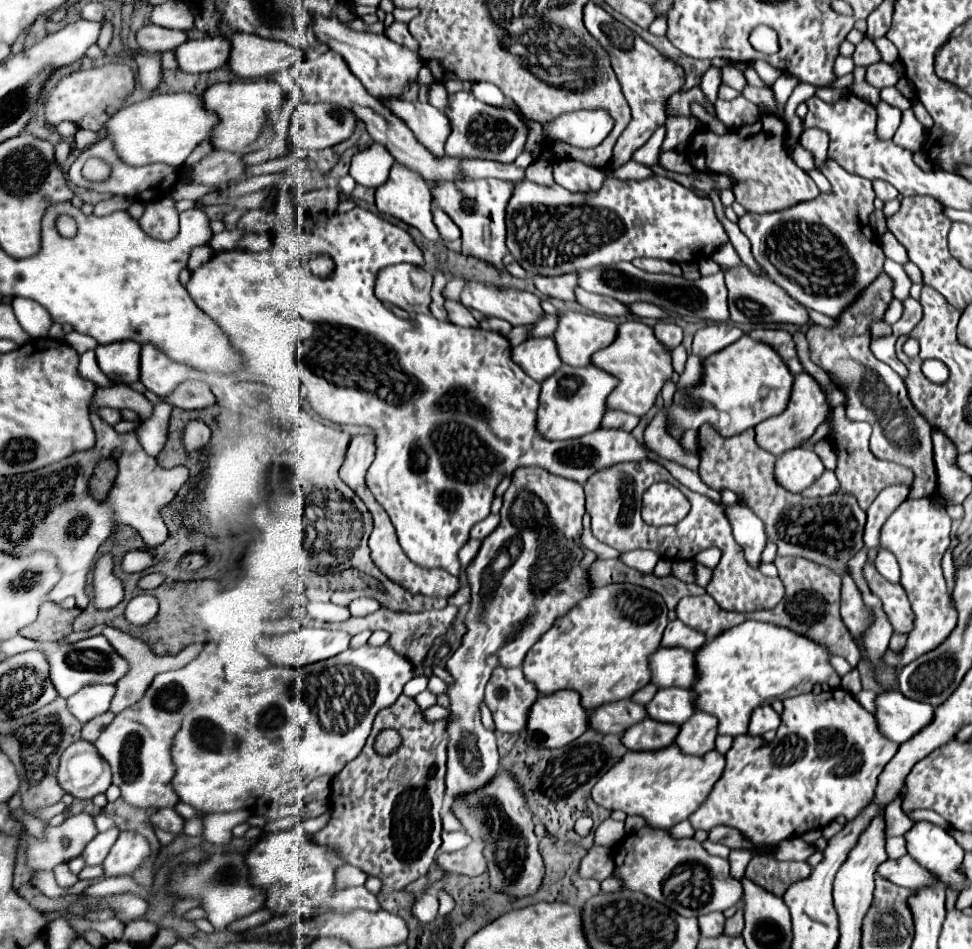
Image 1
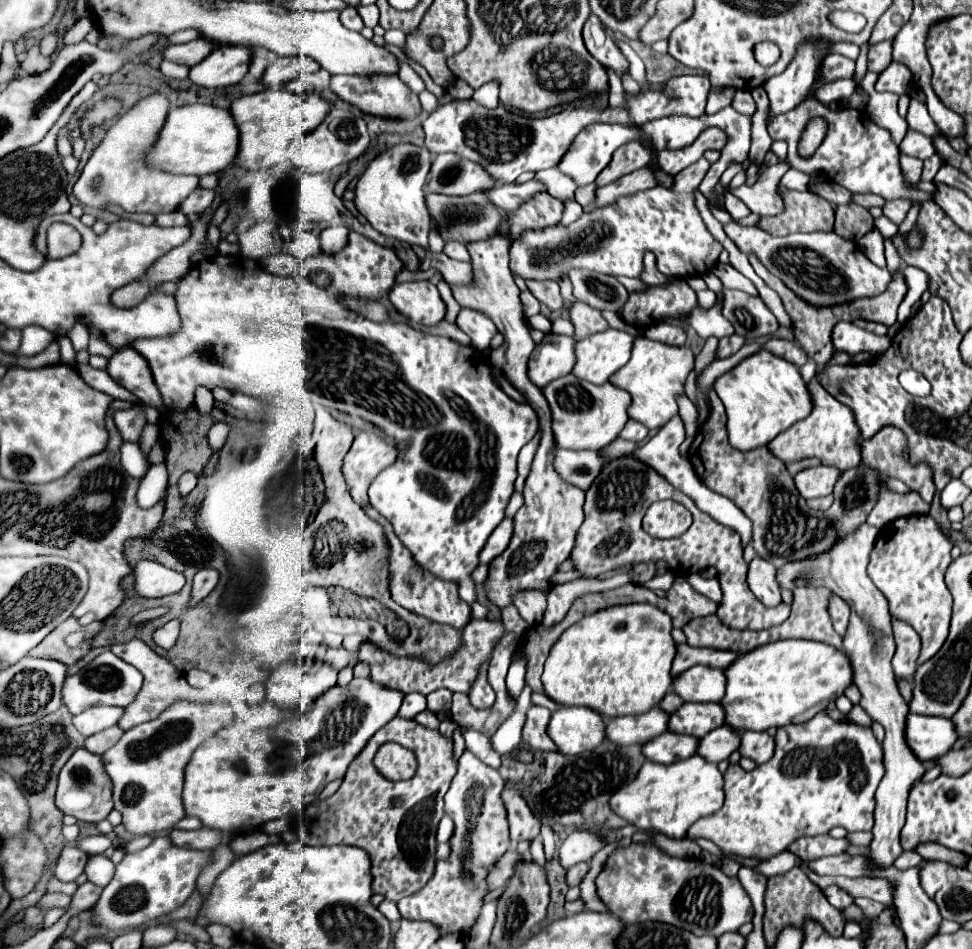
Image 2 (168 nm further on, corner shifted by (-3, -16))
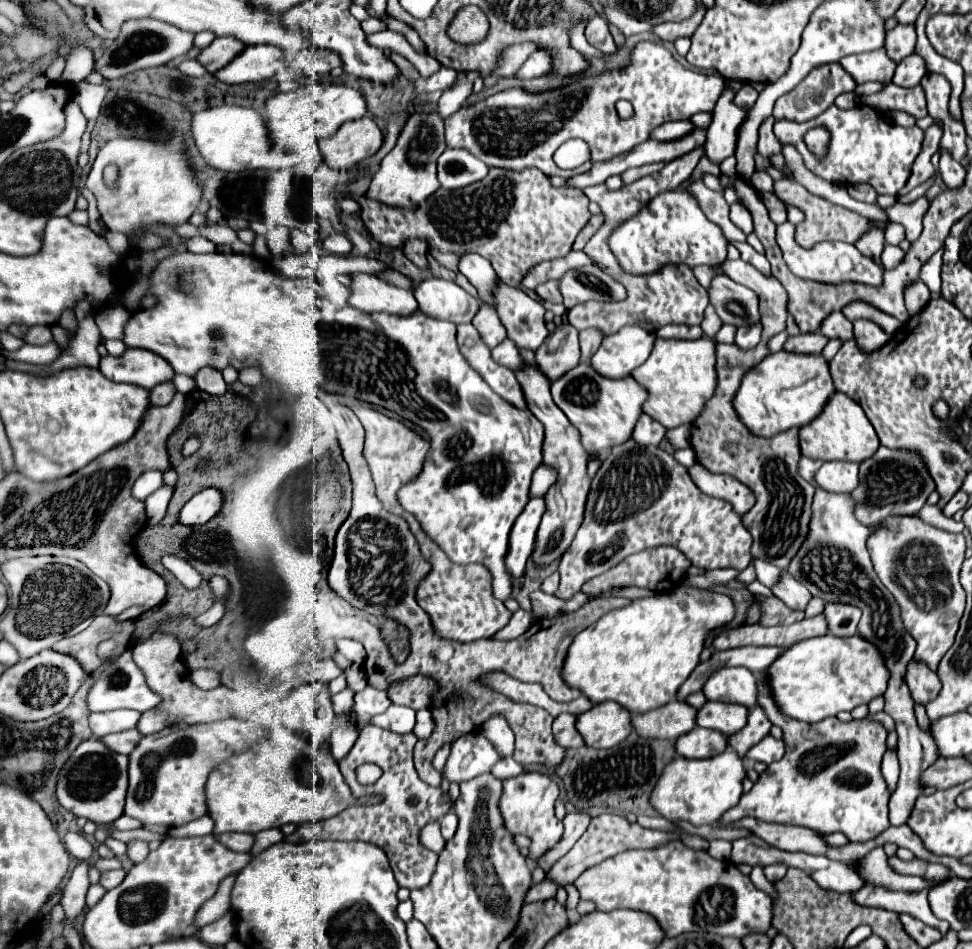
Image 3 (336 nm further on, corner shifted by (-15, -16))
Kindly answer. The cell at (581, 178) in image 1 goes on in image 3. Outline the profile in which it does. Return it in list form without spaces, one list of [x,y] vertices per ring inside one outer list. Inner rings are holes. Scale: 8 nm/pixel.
[[[587,328],[587,330],[579,332],[581,354],[583,354],[583,356],[581,356],[581,360],[583,360],[583,362],[587,362],[587,360],[593,356],[593,352],[599,348],[601,340],[603,340],[603,332],[595,332],[595,330],[591,330],[591,328]]]

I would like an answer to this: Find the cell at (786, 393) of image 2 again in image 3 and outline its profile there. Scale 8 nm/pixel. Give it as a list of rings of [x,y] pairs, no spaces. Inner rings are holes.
[[[779,350],[761,360],[751,368],[733,398],[739,420],[749,428],[751,434],[771,438],[789,428],[809,424],[823,410],[827,398],[835,392],[829,374],[829,364],[821,354],[793,354]]]

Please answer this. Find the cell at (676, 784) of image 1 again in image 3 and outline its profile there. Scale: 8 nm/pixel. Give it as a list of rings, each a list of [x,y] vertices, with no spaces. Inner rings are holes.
[[[727,748],[719,756],[705,758],[705,760],[687,760],[677,756],[667,768],[663,770],[663,776],[659,776],[649,804],[653,810],[671,820],[671,822],[691,822],[693,826],[703,826],[703,824],[713,824],[721,818],[723,812],[733,808],[739,798],[741,798],[741,780],[745,778],[745,768],[741,758]]]

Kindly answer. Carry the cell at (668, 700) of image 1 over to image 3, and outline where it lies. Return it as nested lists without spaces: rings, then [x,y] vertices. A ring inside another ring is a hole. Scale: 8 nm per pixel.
[[[705,702],[705,706],[697,712],[697,726],[717,730],[723,736],[739,732],[745,726],[745,722],[747,722],[747,708],[739,704]]]

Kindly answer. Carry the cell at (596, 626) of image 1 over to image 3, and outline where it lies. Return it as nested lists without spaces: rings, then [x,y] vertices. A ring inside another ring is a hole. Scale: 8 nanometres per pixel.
[[[677,586],[673,592],[661,594],[657,598],[633,600],[629,606],[611,610],[609,614],[601,616],[591,628],[585,628],[573,638],[573,644],[569,646],[563,662],[561,678],[567,686],[587,696],[593,704],[613,700],[627,708],[631,714],[649,712],[675,700],[679,686],[699,664],[699,654],[703,650],[705,638],[711,634],[711,630],[729,624],[733,614],[733,602],[727,596],[687,586]]]

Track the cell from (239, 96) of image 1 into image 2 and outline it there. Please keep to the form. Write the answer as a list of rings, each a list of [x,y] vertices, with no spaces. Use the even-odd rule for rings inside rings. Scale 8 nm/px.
[[[263,90],[251,96],[241,96],[231,104],[231,114],[241,132],[239,156],[235,158],[235,166],[245,170],[269,168],[275,156],[281,152],[283,144],[289,144],[297,134],[297,128],[307,126],[309,132],[315,130],[323,118],[329,114],[331,102],[319,94],[293,94],[287,90]]]

